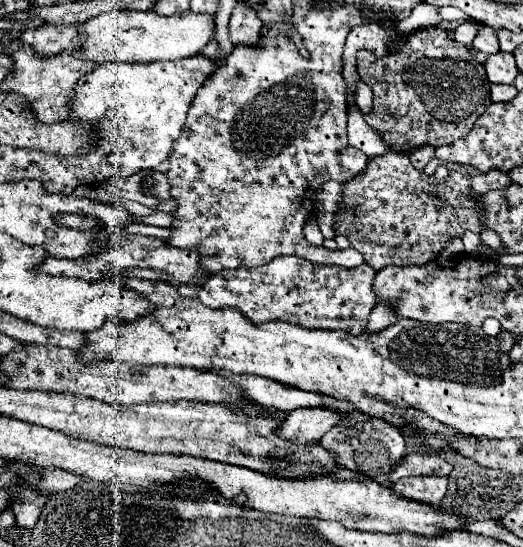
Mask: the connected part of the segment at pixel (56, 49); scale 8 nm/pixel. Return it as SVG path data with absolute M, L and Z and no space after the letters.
M78 24L26 28L20 36L20 42L34 48L36 56L40 58L56 56L64 50L72 50L72 44L76 44L76 26Z

